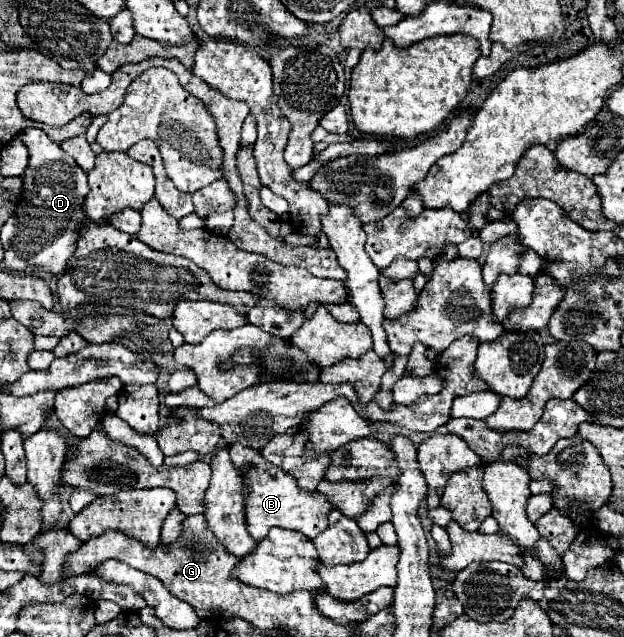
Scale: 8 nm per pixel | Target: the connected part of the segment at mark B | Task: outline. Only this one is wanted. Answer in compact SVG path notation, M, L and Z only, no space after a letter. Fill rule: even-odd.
M241 443L229 445L229 455L235 467L241 471L243 483L247 487L245 495L245 523L247 531L255 541L265 539L271 527L285 527L295 529L307 535L309 539L315 539L321 531L327 527L327 513L331 509L331 503L321 493L307 493L297 487L297 481L285 473L279 467L273 467L271 463L259 459L259 451L251 447L243 447Z

